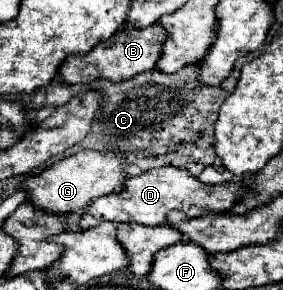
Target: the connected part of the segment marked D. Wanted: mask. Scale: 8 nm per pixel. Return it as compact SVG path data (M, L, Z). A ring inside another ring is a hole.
M160 167L160 169L148 169L142 175L128 177L124 183L124 189L120 193L112 193L108 197L98 197L88 205L88 209L82 213L80 229L84 227L84 219L94 217L102 221L132 221L140 225L162 225L166 221L168 211L180 209L188 217L198 217L206 211L228 211L238 197L244 193L244 187L240 181L222 183L222 185L206 185L200 183L196 177L186 173L186 169L176 167Z

